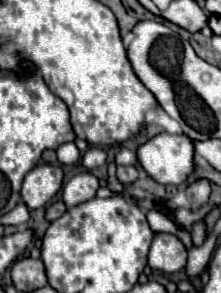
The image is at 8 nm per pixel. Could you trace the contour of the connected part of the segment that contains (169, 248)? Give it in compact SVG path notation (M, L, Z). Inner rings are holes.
M169 233L155 235L149 251L149 267L159 269L163 273L181 271L181 251L187 251L185 245Z

